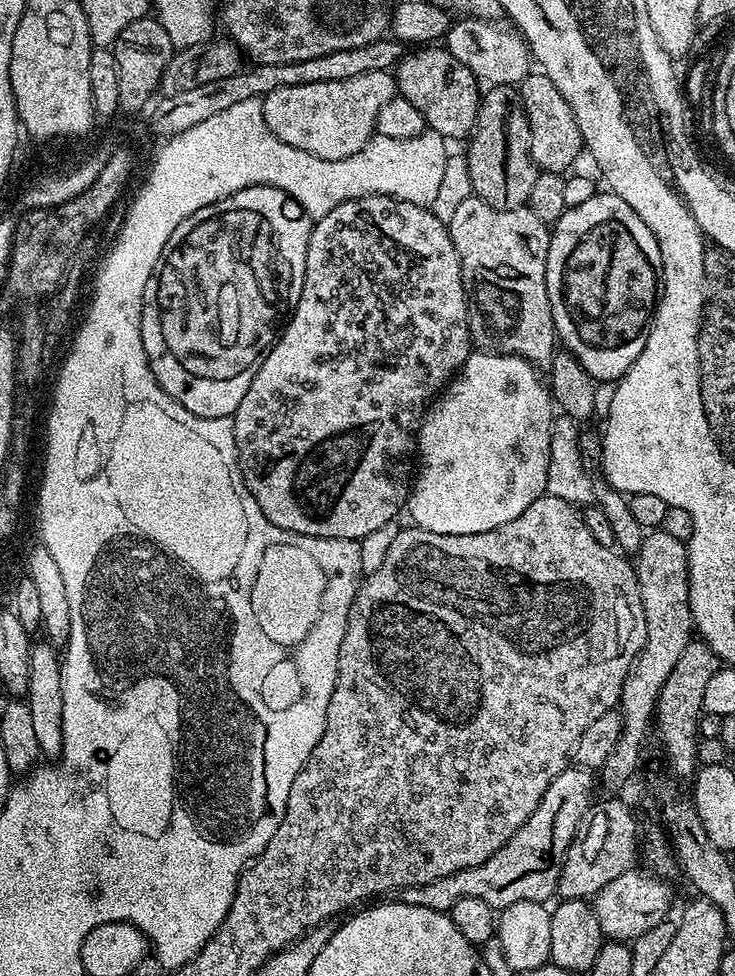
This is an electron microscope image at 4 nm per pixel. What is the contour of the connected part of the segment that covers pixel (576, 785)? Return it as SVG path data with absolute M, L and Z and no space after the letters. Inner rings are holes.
M564 768L562 774L546 786L546 794L542 794L534 814L530 814L528 821L516 831L510 842L506 842L506 846L478 866L446 874L446 878L434 878L434 882L399 889L399 903L451 913L458 898L482 898L482 902L497 910L514 906L514 902L548 902L551 896L557 895L558 878L562 874L566 850L576 837L576 827L593 803L592 776L593 773L586 768Z

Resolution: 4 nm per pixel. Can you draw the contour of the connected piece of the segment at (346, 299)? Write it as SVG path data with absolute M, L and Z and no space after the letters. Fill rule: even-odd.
M363 196L357 200L347 200L338 206L334 206L334 210L330 210L330 214L326 214L312 225L312 233L308 239L308 249L306 250L306 274L302 282L302 294L298 298L298 306L294 310L292 317L288 319L288 323L284 325L284 330L280 333L280 338L277 340L276 345L266 354L258 374L254 374L254 382L250 382L250 390L246 390L246 394L242 394L242 402L238 402L238 410L232 416L234 442L236 443L236 453L240 459L242 478L246 482L250 494L254 494L254 502L258 502L262 514L266 514L266 518L270 518L270 522L274 522L274 526L282 526L282 530L290 530L298 534L317 536L327 540L360 541L366 534L370 534L373 530L378 530L378 526L386 526L393 523L397 519L395 516L402 512L402 509L408 503L408 494L414 483L414 457L418 452L418 433L421 431L422 421L434 397L459 372L460 367L466 362L466 358L471 356L474 351L470 326L468 325L470 305L468 294L465 292L464 283L462 282L458 250L454 250L454 242L448 233L447 223L443 219L439 220L432 211L431 207L415 204L409 200L399 200L389 196Z

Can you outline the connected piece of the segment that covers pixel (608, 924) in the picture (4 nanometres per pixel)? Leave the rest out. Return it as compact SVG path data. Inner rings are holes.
M633 870L614 878L614 882L602 886L602 890L598 890L598 894L591 901L600 929L604 931L608 940L621 942L637 940L642 934L646 934L646 930L658 926L658 922L669 919L671 912L668 911L672 908L672 888L664 878L651 871L648 872Z

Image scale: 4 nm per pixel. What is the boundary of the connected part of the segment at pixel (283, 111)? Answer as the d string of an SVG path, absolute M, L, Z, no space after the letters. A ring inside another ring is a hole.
M391 71L358 74L358 78L346 78L342 82L310 82L310 86L286 86L282 90L274 90L263 97L266 126L286 146L294 146L294 150L306 150L306 154L314 154L327 160L350 158L350 154L358 154L376 130L378 110L386 106L393 96L397 95L396 77Z

